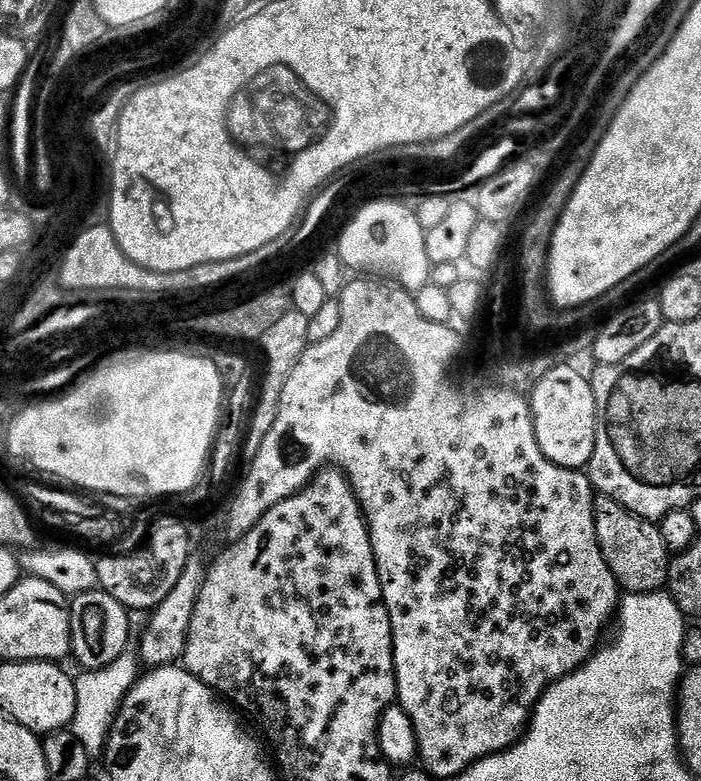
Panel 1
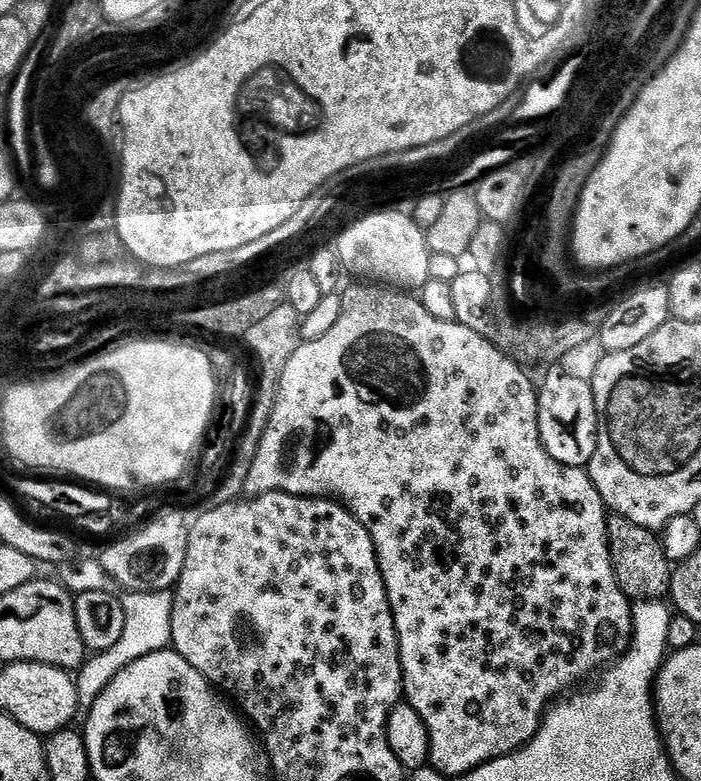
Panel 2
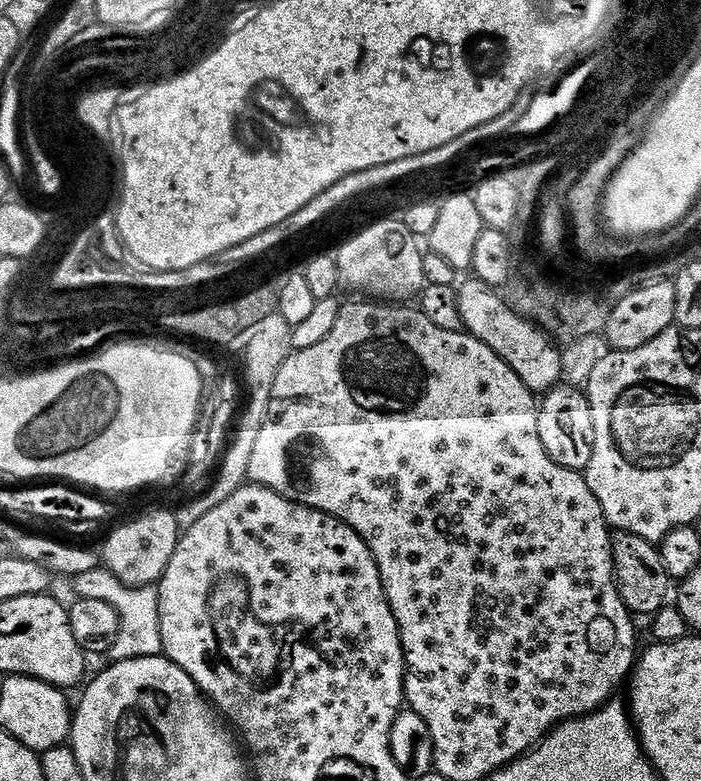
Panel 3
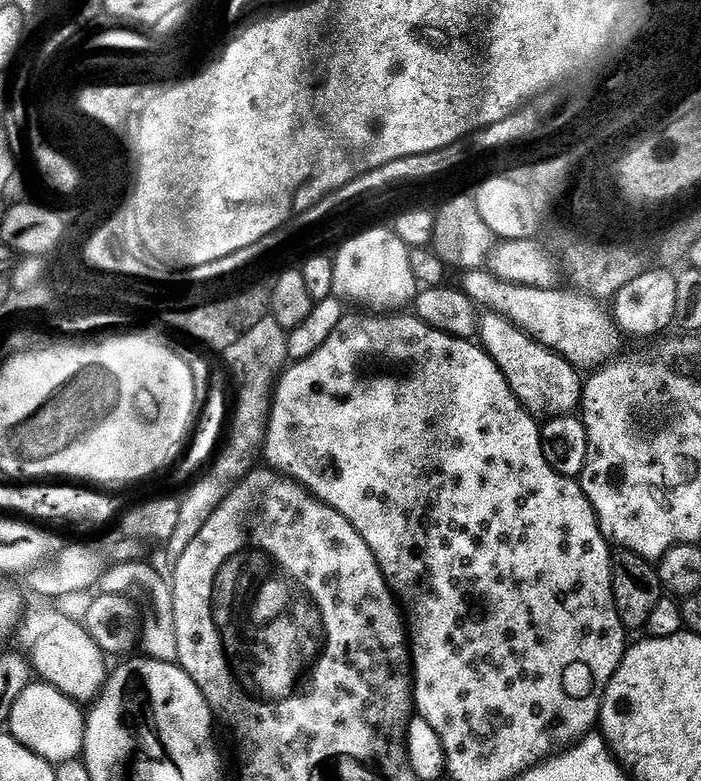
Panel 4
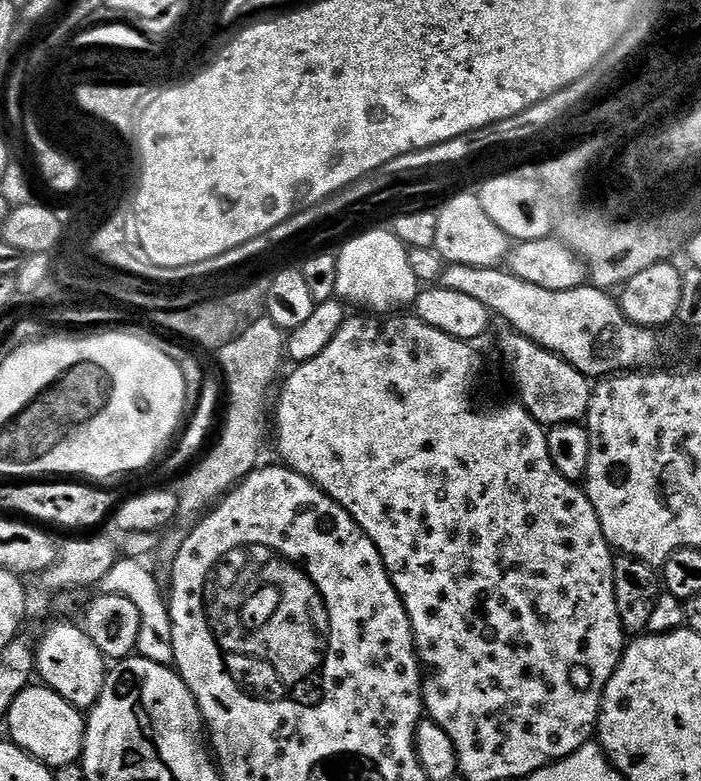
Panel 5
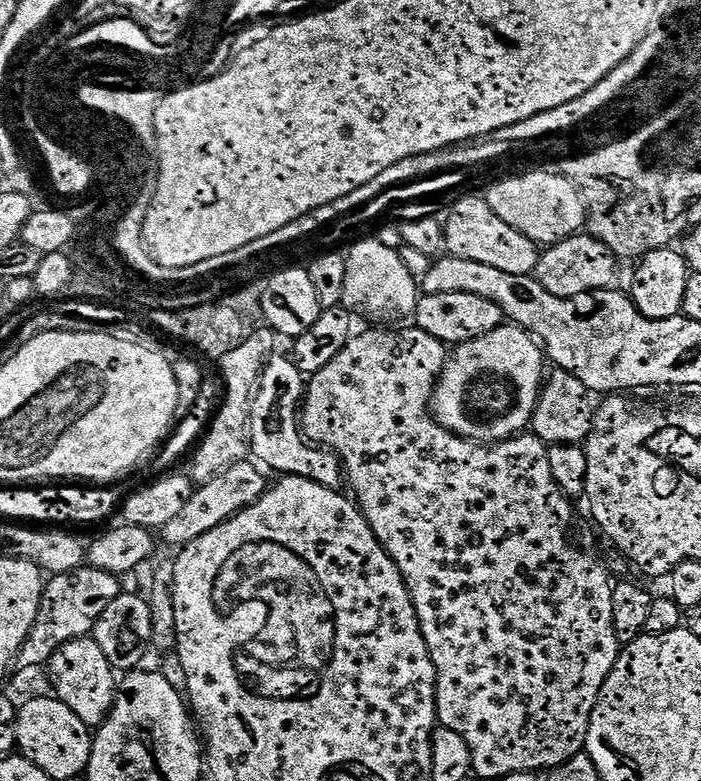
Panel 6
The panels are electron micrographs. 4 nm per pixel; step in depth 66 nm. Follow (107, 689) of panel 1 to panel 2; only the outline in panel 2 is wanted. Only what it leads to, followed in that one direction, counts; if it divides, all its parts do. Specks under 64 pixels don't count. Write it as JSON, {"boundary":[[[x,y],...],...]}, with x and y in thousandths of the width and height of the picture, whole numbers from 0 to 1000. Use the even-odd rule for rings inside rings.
{"boundary":[[[205,758],[205,768],[188,768],[177,777],[177,805],[174,817],[157,827],[157,832],[121,844],[117,854],[107,862],[108,886],[114,890],[116,903],[130,904],[146,889],[146,883],[180,853],[197,843],[217,835],[233,835],[245,823],[245,763],[240,758]]]}

